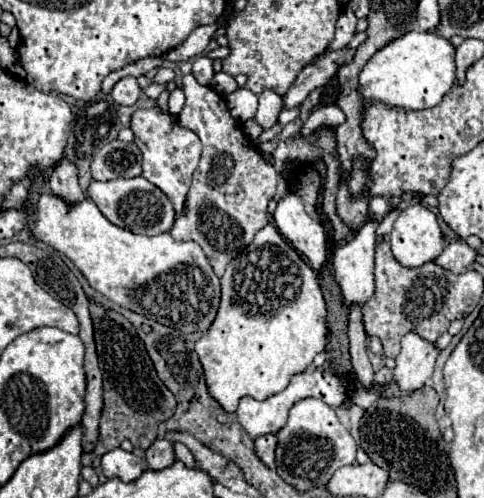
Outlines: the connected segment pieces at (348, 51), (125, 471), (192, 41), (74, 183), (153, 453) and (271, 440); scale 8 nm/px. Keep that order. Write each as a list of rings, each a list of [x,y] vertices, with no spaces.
[[[356,32],[354,38],[350,40],[350,44],[346,44],[344,48],[340,50],[334,50],[334,52],[328,52],[324,56],[320,56],[316,62],[308,64],[300,74],[298,78],[294,80],[294,84],[290,86],[290,90],[286,92],[284,96],[284,108],[292,108],[292,106],[298,106],[300,102],[304,102],[304,98],[314,90],[314,88],[324,88],[334,76],[336,72],[352,62],[352,56],[356,54],[356,48],[368,38],[366,32]]]
[[[114,448],[102,456],[102,472],[108,478],[120,478],[124,482],[132,482],[144,474],[144,462],[132,452]]]
[[[226,20],[222,22],[216,22],[216,24],[210,24],[210,26],[198,26],[184,44],[180,44],[178,48],[170,50],[164,54],[166,60],[172,60],[172,62],[182,62],[182,60],[190,60],[198,54],[202,54],[206,50],[206,46],[210,44],[212,36],[216,34],[218,28],[224,28],[226,26]]]
[[[66,156],[60,160],[60,164],[56,164],[56,168],[52,168],[48,188],[52,190],[52,194],[68,202],[78,202],[84,198],[84,192],[78,184],[78,168]]]
[[[156,440],[146,450],[146,460],[148,460],[148,468],[152,468],[154,472],[168,468],[168,464],[172,464],[172,460],[176,460],[172,444],[168,440]]]
[[[268,434],[268,436],[260,436],[260,438],[256,438],[256,442],[254,442],[254,450],[256,450],[256,456],[260,456],[260,460],[262,460],[268,468],[276,468],[276,462],[274,462],[276,436]]]

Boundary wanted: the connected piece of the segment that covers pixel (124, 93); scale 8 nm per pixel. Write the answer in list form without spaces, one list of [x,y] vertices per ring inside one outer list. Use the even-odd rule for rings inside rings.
[[[126,76],[126,78],[122,78],[122,80],[112,88],[110,94],[112,94],[112,98],[114,98],[118,104],[122,104],[122,106],[132,106],[132,104],[136,104],[136,100],[138,100],[138,96],[140,96],[140,86],[138,86],[136,78]]]

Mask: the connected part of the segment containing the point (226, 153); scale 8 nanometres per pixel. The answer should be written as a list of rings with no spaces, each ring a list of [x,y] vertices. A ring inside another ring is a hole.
[[[192,74],[184,76],[182,90],[186,94],[186,104],[178,120],[184,128],[192,128],[192,132],[198,134],[202,158],[194,172],[184,212],[174,222],[170,234],[180,242],[192,240],[200,244],[220,278],[228,262],[234,260],[254,240],[256,232],[268,224],[268,202],[276,194],[278,174],[272,164],[262,158],[260,150],[252,146],[244,126],[238,120],[232,120],[226,100],[216,90],[198,84]]]

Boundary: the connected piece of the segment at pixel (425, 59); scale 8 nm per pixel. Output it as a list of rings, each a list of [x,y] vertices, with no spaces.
[[[406,32],[380,48],[360,72],[360,96],[364,104],[384,102],[390,108],[426,110],[440,104],[456,80],[454,46],[434,32]]]

